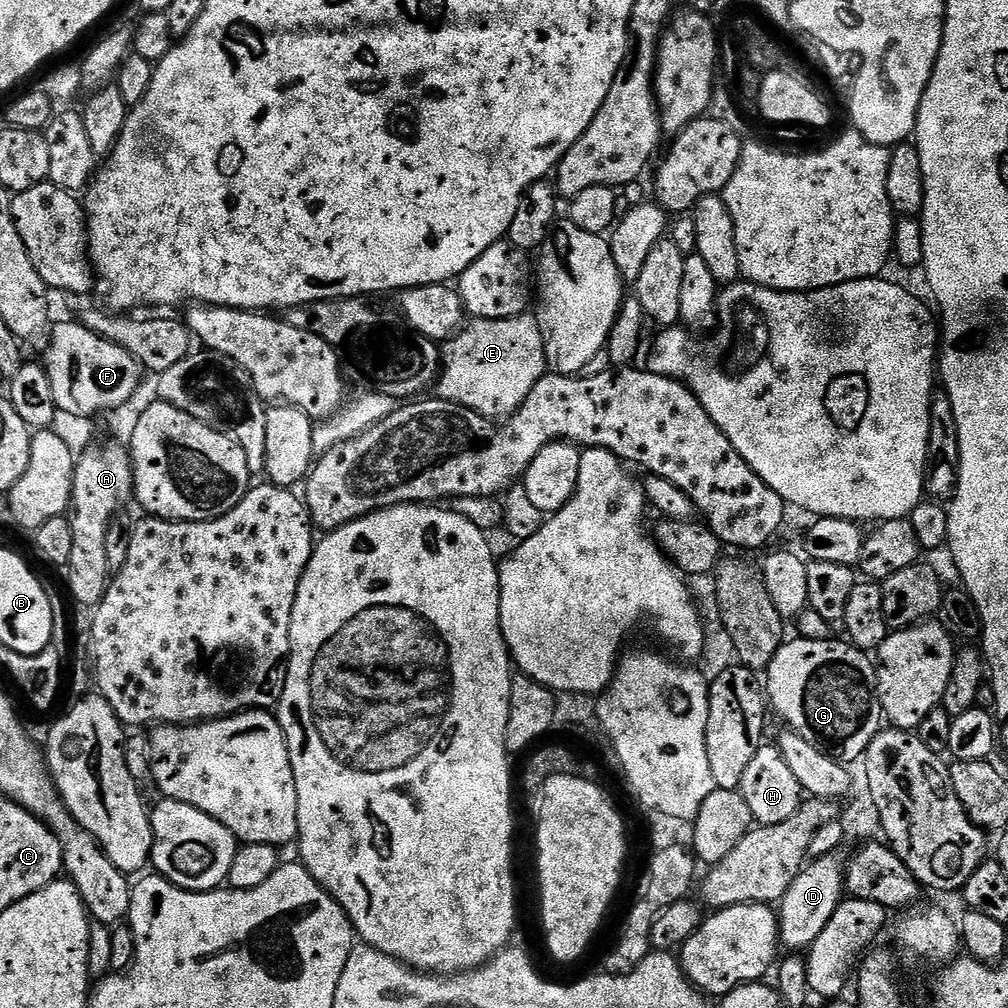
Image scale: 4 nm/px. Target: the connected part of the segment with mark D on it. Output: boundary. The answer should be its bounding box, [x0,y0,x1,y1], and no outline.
[778,855,846,950]

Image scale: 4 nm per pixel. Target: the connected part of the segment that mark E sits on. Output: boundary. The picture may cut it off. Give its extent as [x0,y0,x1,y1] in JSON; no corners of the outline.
[434,314,549,418]

